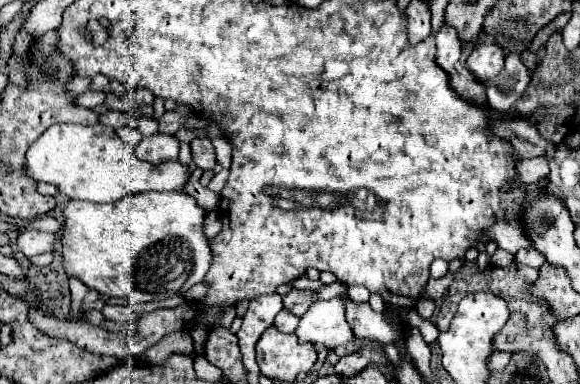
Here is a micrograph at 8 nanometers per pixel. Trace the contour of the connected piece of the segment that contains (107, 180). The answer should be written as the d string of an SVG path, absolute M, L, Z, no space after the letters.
M51 125L27 151L25 171L37 183L51 183L71 199L95 203L119 201L125 195L141 191L183 191L189 169L179 161L167 161L157 167L137 159L134 147L124 144L113 127L107 125Z

